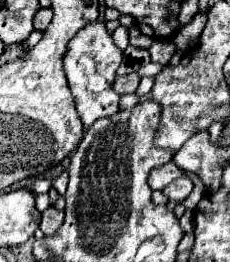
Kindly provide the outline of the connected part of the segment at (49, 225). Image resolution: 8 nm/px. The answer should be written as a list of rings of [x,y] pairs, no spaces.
[[[52,206],[52,208],[48,208],[48,210],[42,212],[40,230],[44,232],[44,236],[50,236],[50,234],[54,234],[62,226],[62,222],[64,222],[64,212],[60,212],[60,210],[56,210]]]

